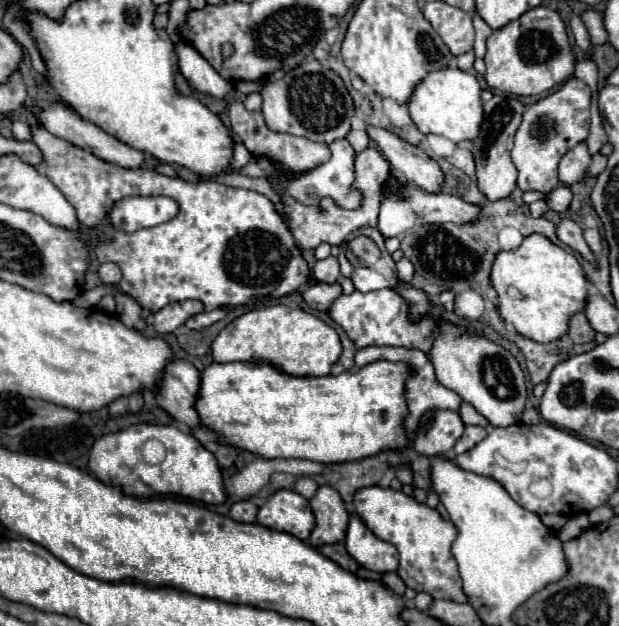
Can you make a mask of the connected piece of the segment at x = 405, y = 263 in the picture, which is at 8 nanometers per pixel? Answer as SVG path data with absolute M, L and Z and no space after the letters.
M403 257L403 259L397 263L397 275L399 275L399 281L409 283L409 281L411 281L411 277L413 277L413 273L415 273L413 263L411 263L409 259L405 259L405 257Z

